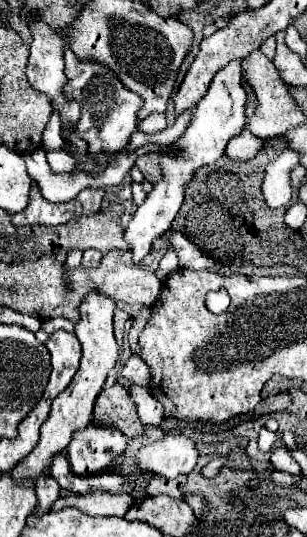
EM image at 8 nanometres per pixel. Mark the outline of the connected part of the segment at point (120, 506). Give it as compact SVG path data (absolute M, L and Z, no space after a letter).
M88 493L88 495L68 495L58 497L50 510L59 511L64 507L78 507L88 515L118 515L124 517L128 507L132 505L130 495L108 495L108 493Z

